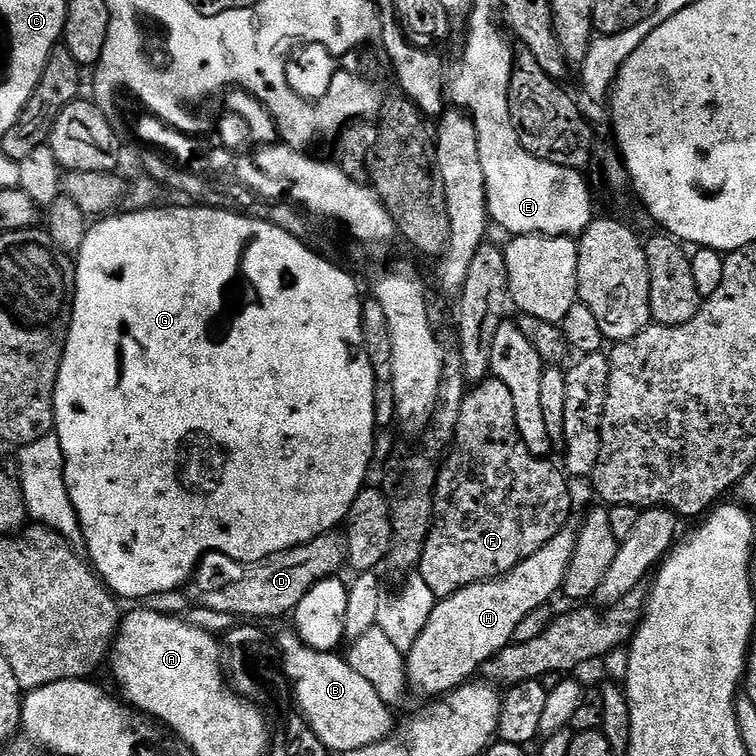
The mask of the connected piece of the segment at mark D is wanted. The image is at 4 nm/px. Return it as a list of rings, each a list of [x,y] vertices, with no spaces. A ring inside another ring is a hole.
[[[336,534],[315,536],[310,542],[296,544],[253,564],[239,564],[221,552],[205,552],[194,572],[194,600],[201,608],[222,610],[222,614],[237,618],[245,616],[248,622],[264,622],[260,620],[271,616],[287,617],[311,587],[322,579],[335,577],[345,564],[344,542]]]

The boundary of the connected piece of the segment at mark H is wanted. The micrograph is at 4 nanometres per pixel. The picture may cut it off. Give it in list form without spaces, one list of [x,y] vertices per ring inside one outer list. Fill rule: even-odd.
[[[569,522],[562,530],[558,530],[558,534],[554,534],[554,538],[550,538],[550,542],[546,542],[546,546],[542,546],[542,550],[530,554],[526,562],[518,562],[514,570],[493,580],[483,580],[466,586],[452,596],[437,599],[429,621],[426,622],[426,626],[423,626],[417,640],[406,653],[404,671],[407,687],[425,692],[428,698],[439,698],[469,683],[475,677],[472,675],[475,672],[477,675],[483,669],[485,662],[498,655],[507,644],[512,643],[512,635],[518,622],[522,622],[522,618],[526,618],[530,610],[538,610],[538,606],[549,603],[553,599],[551,596],[555,592],[557,595],[563,589],[566,570],[570,564],[570,558],[574,556],[574,546],[577,542],[577,525]]]

